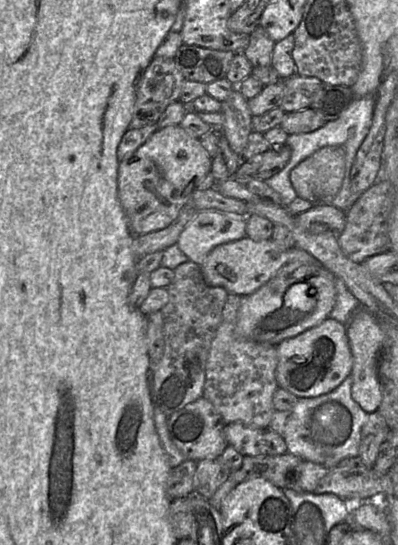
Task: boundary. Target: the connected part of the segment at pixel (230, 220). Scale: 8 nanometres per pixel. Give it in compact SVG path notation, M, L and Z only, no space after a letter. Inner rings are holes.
M216 209L197 211L178 239L180 250L199 265L217 246L246 236L246 216Z

